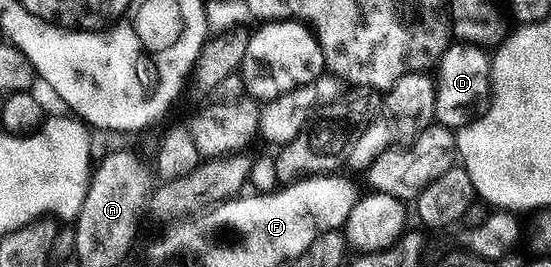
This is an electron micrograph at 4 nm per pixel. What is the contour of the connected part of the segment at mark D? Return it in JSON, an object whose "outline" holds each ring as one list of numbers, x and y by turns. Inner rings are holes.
{"outline":[[450,41,435,67,435,119,440,125,460,128,474,122,489,109,489,96,493,88,492,67,493,60,486,47,477,46,473,42]]}

